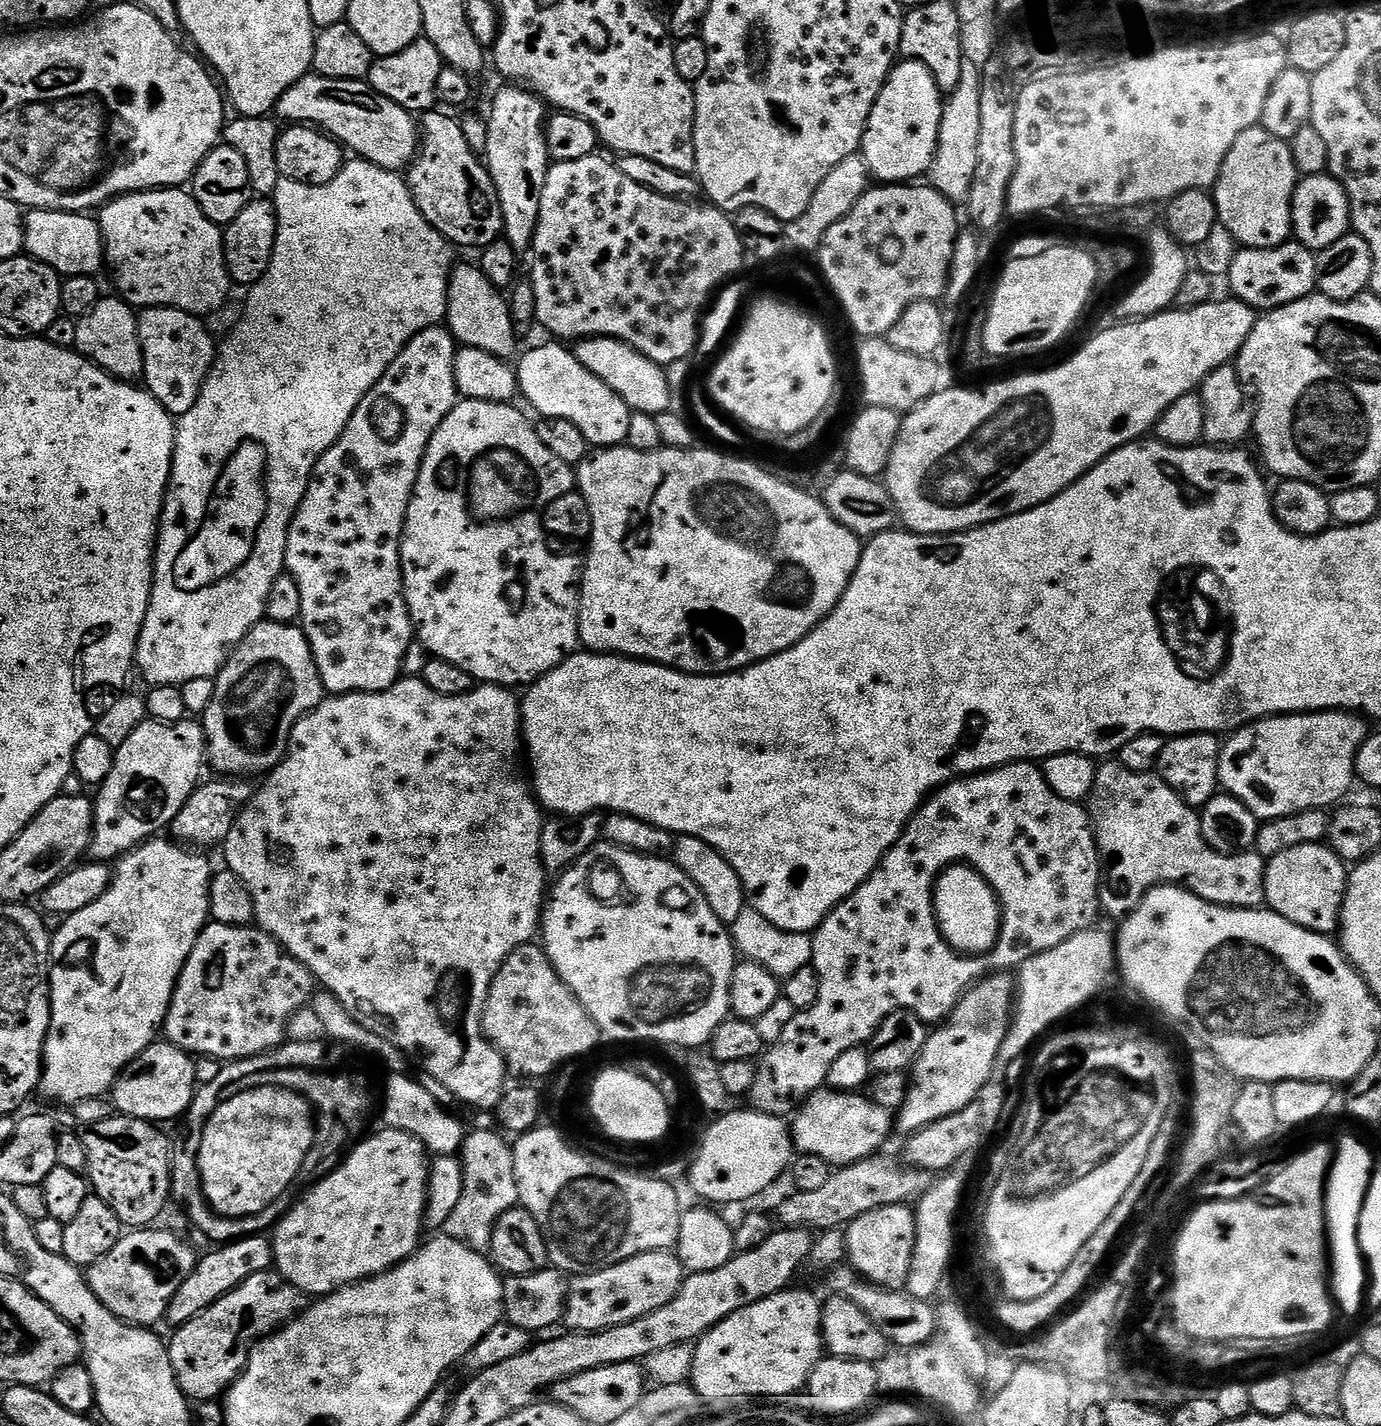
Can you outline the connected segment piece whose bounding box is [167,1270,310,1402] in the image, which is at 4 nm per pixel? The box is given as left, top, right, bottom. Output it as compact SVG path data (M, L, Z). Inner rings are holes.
M275 1270L250 1274L230 1294L218 1298L202 1314L173 1331L176 1333L167 1341L167 1346L178 1386L192 1402L212 1402L223 1397L244 1371L252 1346L277 1328L283 1328L289 1320L295 1320L309 1303L309 1297Z

